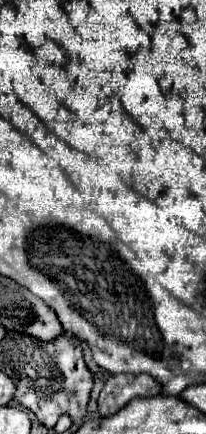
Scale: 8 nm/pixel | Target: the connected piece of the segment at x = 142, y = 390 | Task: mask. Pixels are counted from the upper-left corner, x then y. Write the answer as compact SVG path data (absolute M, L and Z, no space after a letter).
M146 374L140 376L110 376L98 398L100 416L110 416L124 408L134 398L150 398L160 394L160 384Z

